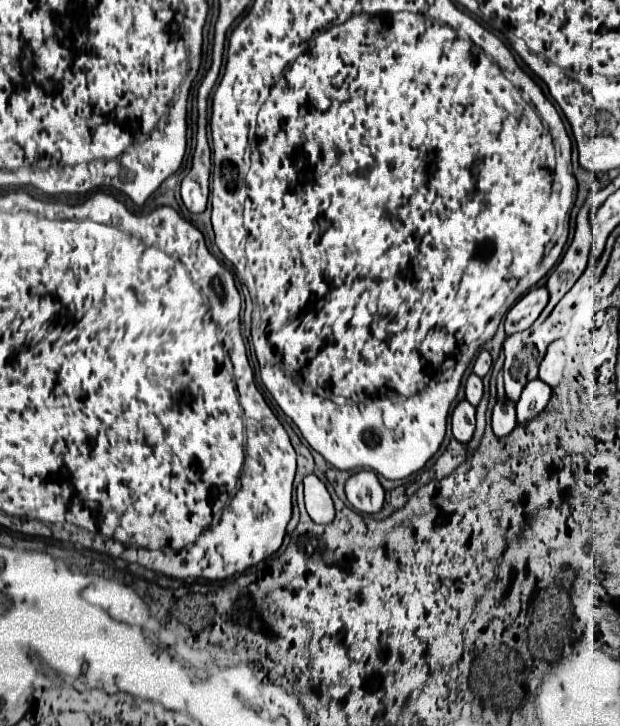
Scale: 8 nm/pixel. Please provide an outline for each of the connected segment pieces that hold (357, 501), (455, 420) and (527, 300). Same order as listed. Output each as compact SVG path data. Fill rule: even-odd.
M362 470L346 482L348 502L364 514L376 514L384 508L384 488L374 472Z
M460 402L452 412L452 434L458 442L468 444L474 434L474 414L476 408L470 406L470 402Z
M544 286L526 292L526 296L522 296L518 304L514 304L514 308L510 308L510 312L506 314L506 322L504 322L506 336L530 328L546 304L548 304L548 292Z

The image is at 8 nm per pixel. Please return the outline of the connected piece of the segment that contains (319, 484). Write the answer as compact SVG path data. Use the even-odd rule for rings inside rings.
M316 474L304 478L304 500L306 500L306 510L314 522L330 524L334 520L336 516L334 502L324 482Z

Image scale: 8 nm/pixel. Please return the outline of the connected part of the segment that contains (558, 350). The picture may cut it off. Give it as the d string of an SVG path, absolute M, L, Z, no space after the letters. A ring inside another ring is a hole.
M556 340L554 344L550 344L550 348L548 348L548 352L540 364L538 378L544 384L548 384L550 388L556 388L562 380L564 364L566 364L566 346L562 340Z

